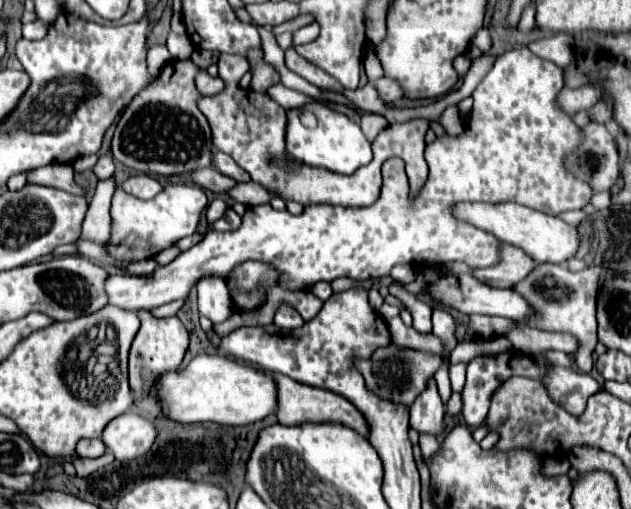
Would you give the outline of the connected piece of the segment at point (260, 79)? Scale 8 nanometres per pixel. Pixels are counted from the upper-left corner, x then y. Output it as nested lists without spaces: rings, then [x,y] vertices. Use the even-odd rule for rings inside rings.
[[[259,56],[251,60],[251,66],[255,68],[253,80],[251,80],[251,88],[253,88],[255,92],[267,92],[267,88],[269,88],[271,84],[279,82],[279,76],[277,76],[277,72],[273,70],[273,66],[265,64]]]

